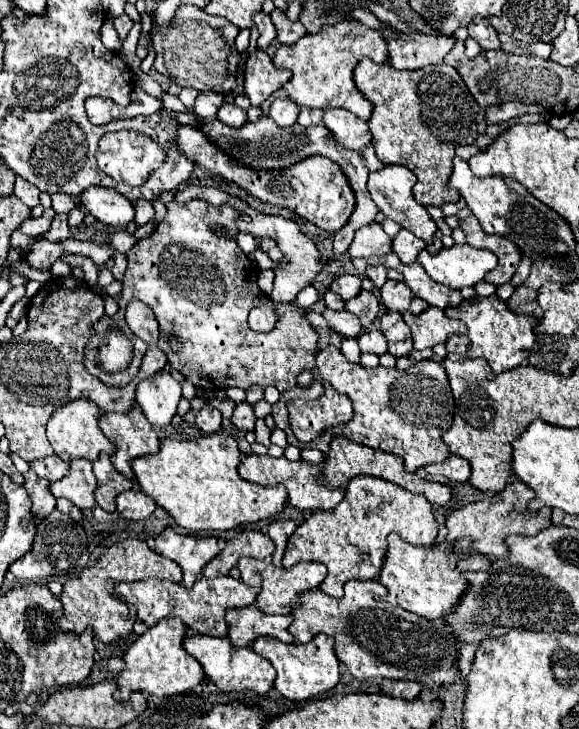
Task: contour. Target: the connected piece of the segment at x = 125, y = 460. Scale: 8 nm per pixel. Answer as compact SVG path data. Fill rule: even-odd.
M137 404L127 414L101 414L99 426L107 434L107 438L117 444L117 452L111 456L113 468L129 480L135 480L135 474L131 470L133 458L159 452L157 434L153 432L149 420L145 420Z

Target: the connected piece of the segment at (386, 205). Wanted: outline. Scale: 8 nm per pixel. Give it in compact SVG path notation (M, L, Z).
M385 166L383 170L377 170L377 172L371 172L369 174L369 192L371 192L371 198L375 202L375 206L387 216L391 218L393 222L397 222L401 228L413 232L417 238L421 238L425 244L431 244L433 242L433 236L437 232L437 226L435 222L431 220L431 216L427 214L427 210L415 202L413 198L413 184L417 182L415 174L411 170L407 170L405 166Z

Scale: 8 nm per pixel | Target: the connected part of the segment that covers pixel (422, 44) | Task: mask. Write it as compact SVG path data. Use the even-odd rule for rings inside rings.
M381 28L381 34L389 44L389 64L397 70L417 70L439 64L455 44L455 38L425 36L419 32L397 38L391 28Z

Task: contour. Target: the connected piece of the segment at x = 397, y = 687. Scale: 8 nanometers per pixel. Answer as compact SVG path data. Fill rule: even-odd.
M381 680L381 692L403 700L415 700L421 692L421 686L409 680Z

